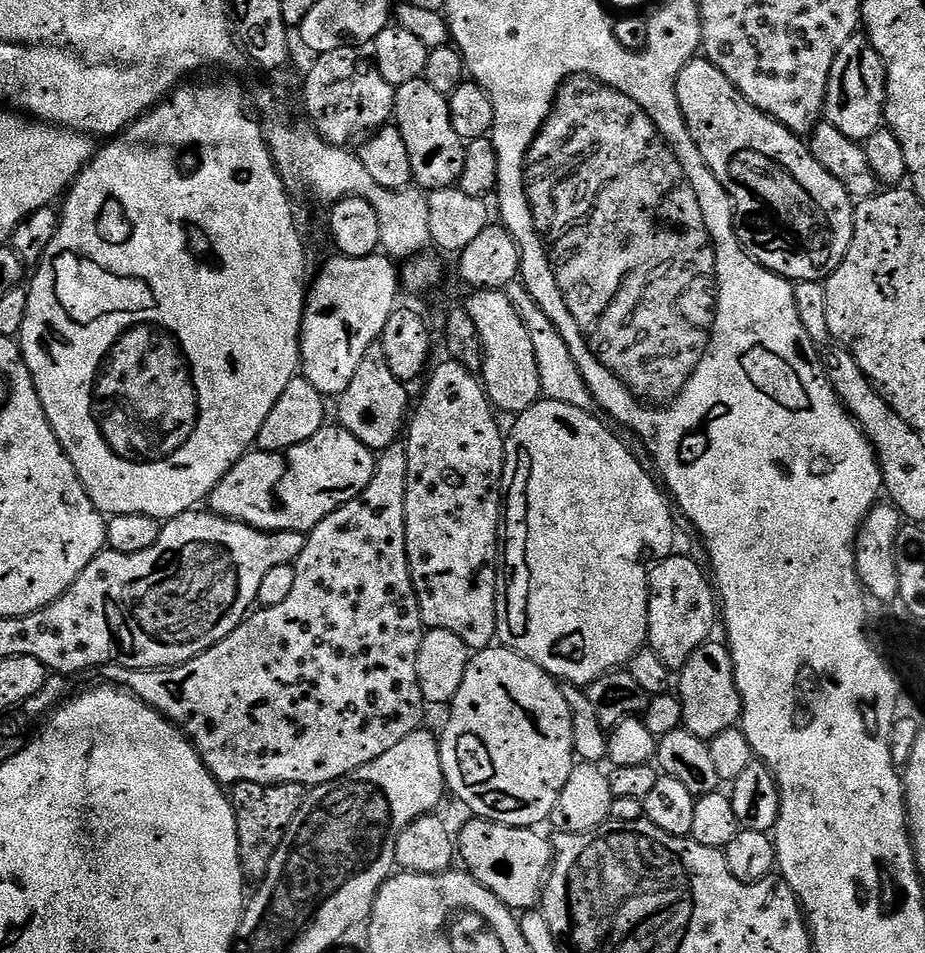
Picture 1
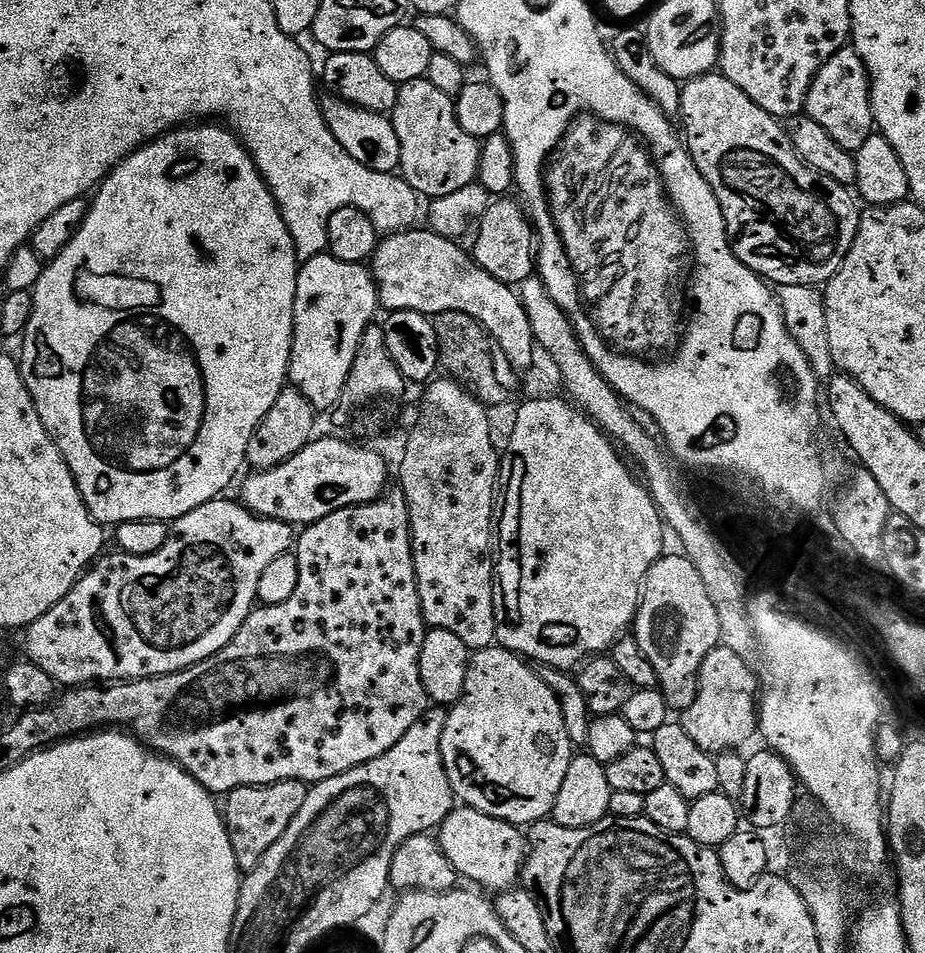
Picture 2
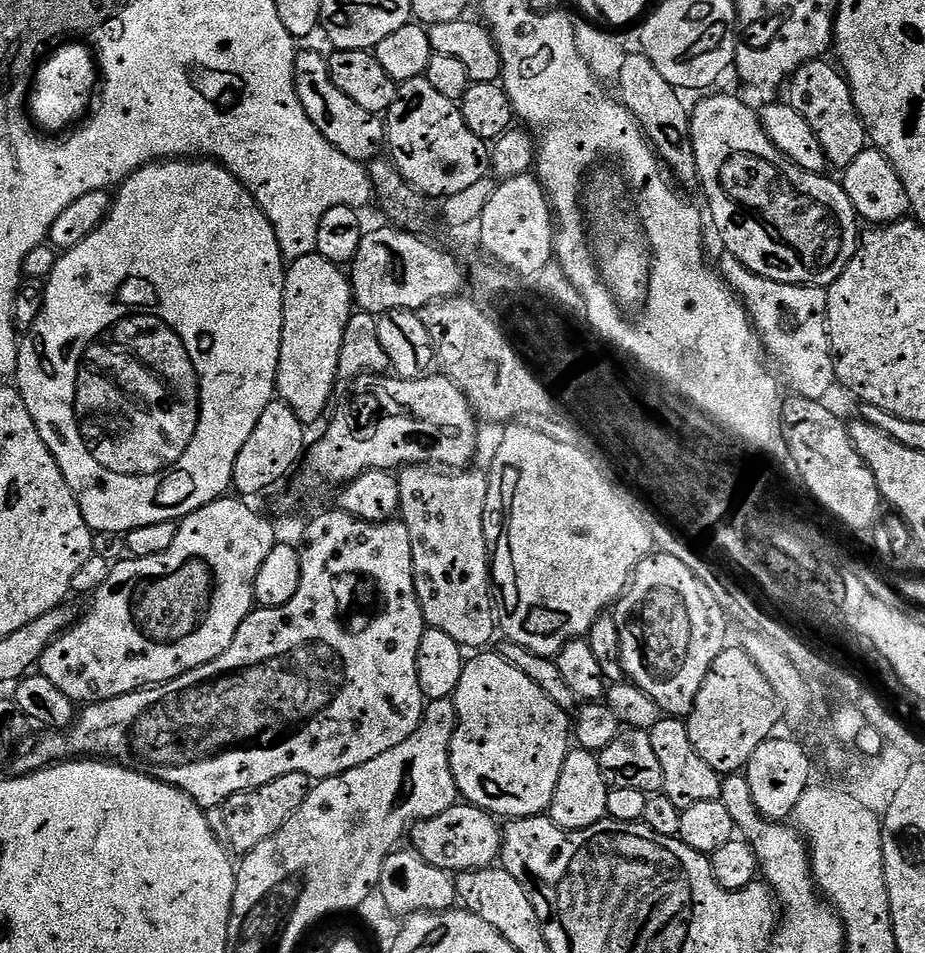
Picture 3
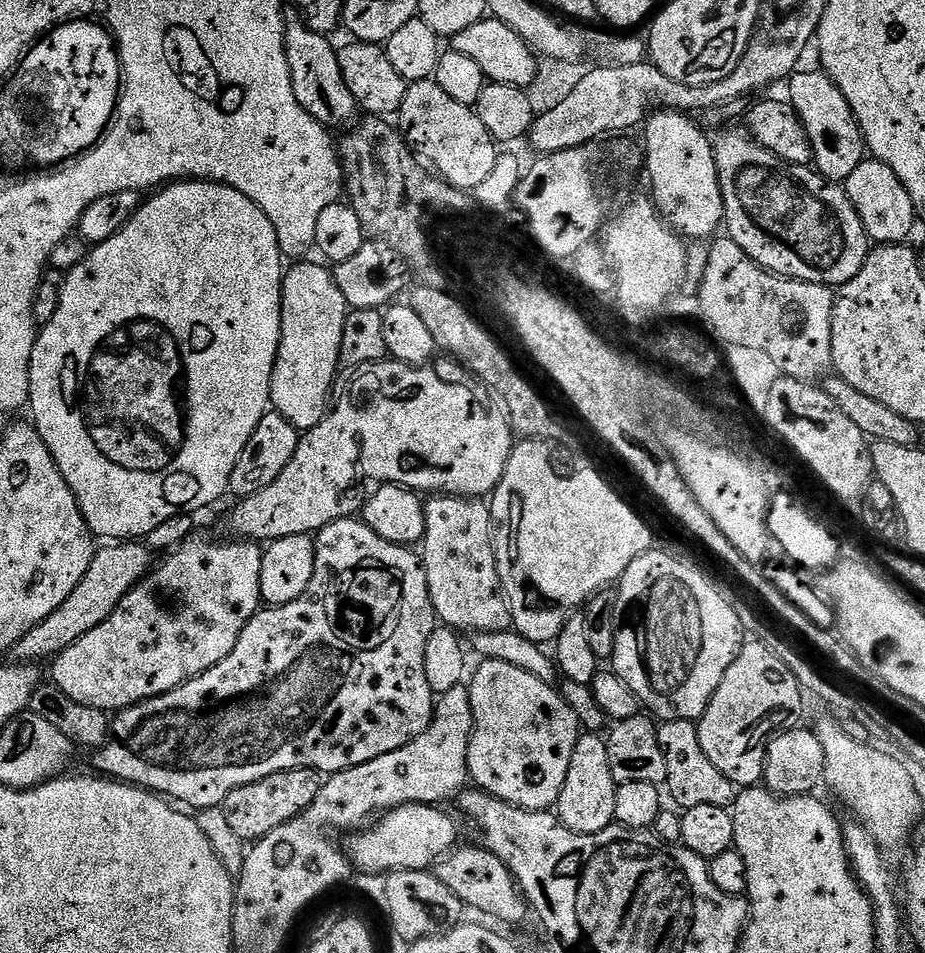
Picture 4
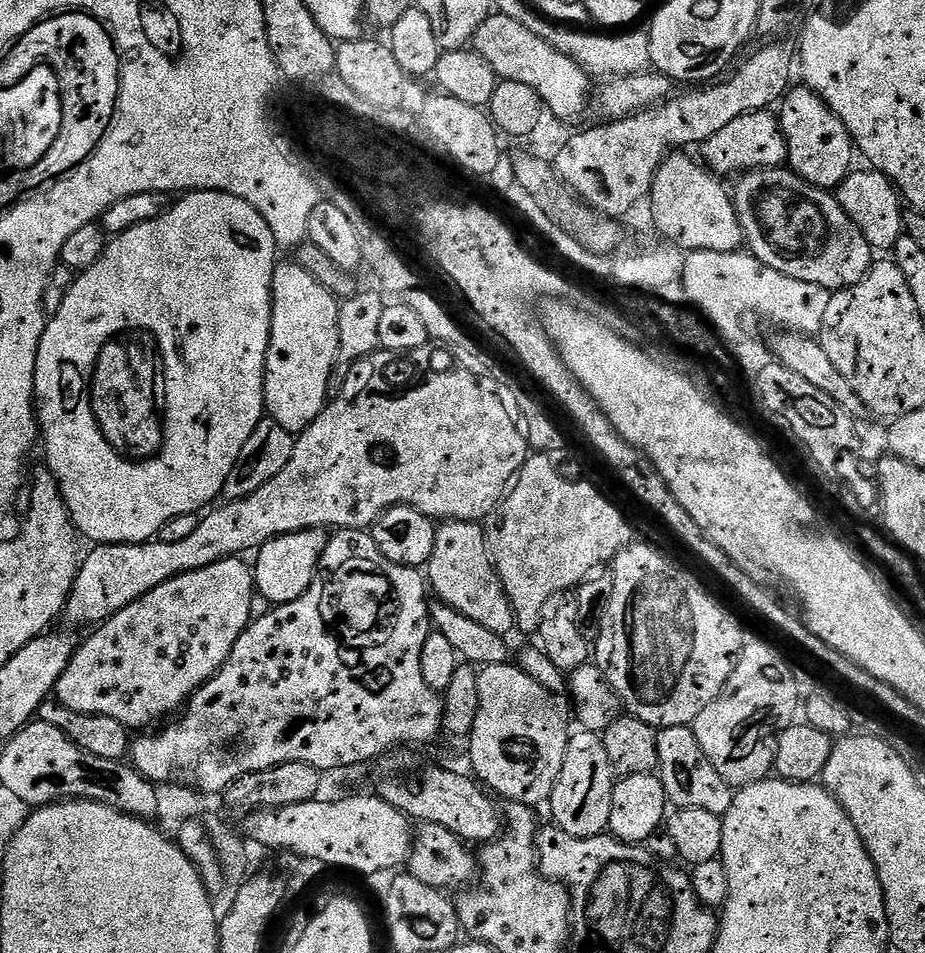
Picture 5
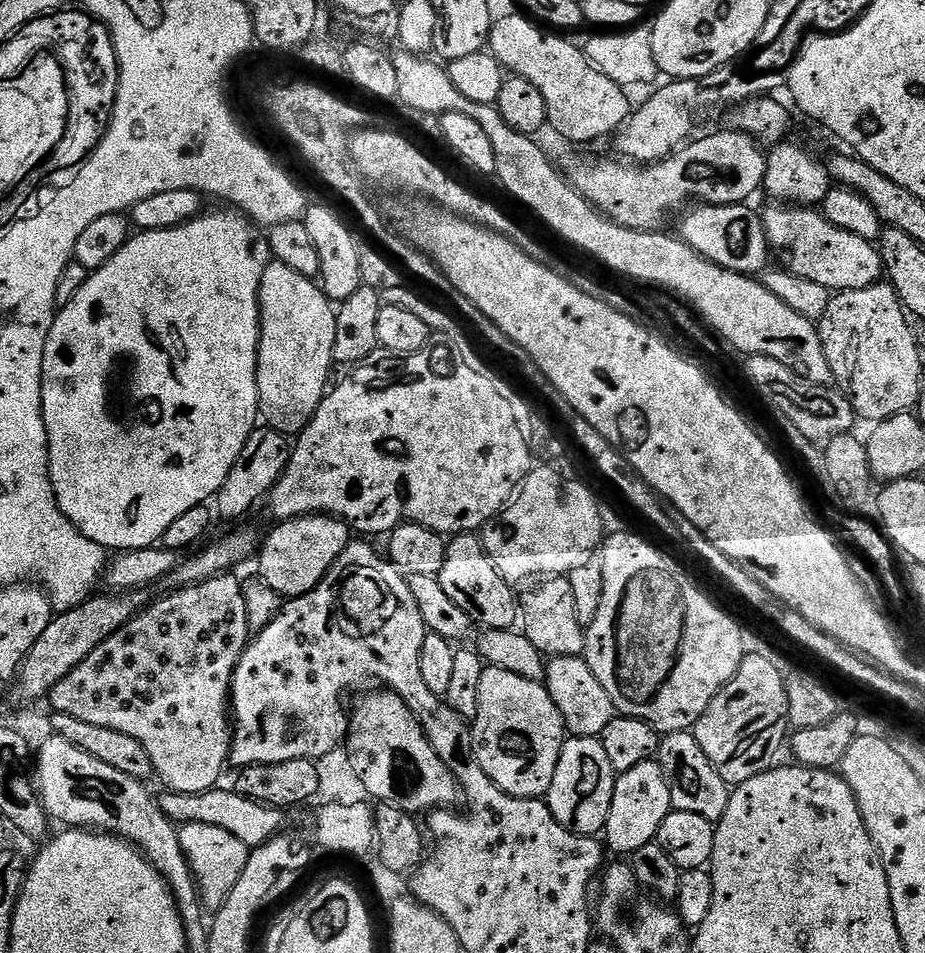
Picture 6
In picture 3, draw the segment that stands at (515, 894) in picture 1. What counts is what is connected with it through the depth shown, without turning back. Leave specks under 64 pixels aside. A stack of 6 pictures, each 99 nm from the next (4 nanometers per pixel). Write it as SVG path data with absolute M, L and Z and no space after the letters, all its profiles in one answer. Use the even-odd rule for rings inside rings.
M458 802L450 810L429 820L421 820L410 832L411 847L430 866L459 874L475 868L490 868L500 860L502 828L489 813L467 802Z

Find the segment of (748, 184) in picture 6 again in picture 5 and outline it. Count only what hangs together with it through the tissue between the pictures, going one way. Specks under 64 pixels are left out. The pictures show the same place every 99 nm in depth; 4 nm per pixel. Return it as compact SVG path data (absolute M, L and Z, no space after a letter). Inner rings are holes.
M765 110L734 118L734 122L728 123L723 130L718 130L714 138L699 145L698 152L703 167L717 177L725 178L724 176L735 177L737 174L751 172L753 168L781 167L788 159L788 143L784 141L779 119L771 111Z

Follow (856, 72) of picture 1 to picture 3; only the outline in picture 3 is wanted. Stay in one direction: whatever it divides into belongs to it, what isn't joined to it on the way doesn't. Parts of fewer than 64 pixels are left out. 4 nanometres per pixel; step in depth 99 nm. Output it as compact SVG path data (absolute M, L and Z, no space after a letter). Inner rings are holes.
M821 58L803 64L790 78L786 100L794 106L794 110L798 110L798 114L802 114L802 118L806 118L806 122L810 122L810 130L818 134L818 142L822 142L829 165L833 169L843 170L864 152L869 143L868 130L854 106L847 76L835 63L832 65L828 62Z

